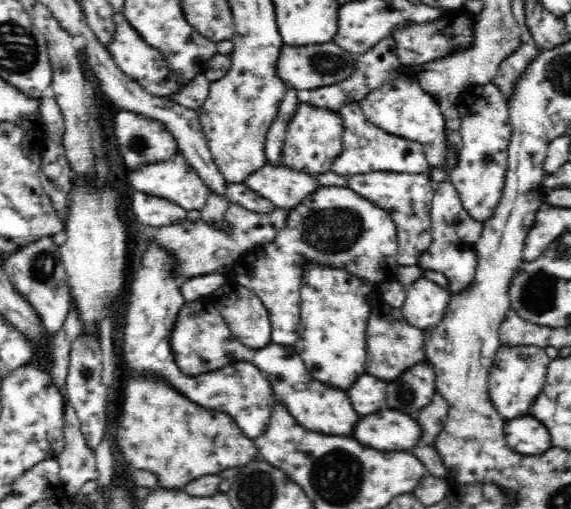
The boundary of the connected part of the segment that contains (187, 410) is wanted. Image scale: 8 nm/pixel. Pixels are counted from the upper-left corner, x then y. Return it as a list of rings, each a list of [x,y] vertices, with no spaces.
[[[132,377],[124,390],[122,416],[116,430],[116,446],[122,454],[122,462],[136,471],[148,471],[156,475],[157,486],[168,490],[183,488],[200,477],[219,475],[229,468],[241,467],[259,457],[255,441],[246,438],[232,417],[213,408],[203,407],[183,397],[162,379]]]

